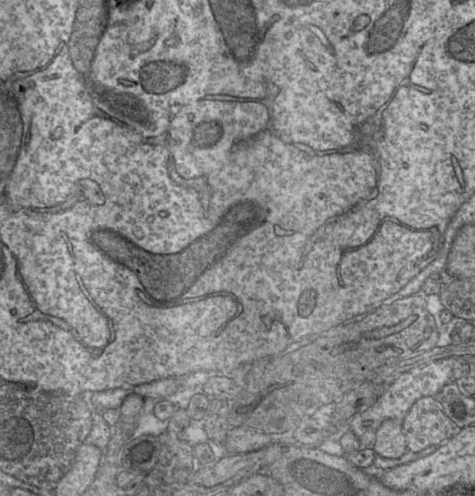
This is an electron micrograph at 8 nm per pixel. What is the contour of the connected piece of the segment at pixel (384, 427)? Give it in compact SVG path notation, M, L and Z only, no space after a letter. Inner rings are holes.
M394 420L383 421L376 432L374 452L384 458L400 458L407 451L406 438L402 430L402 424Z

